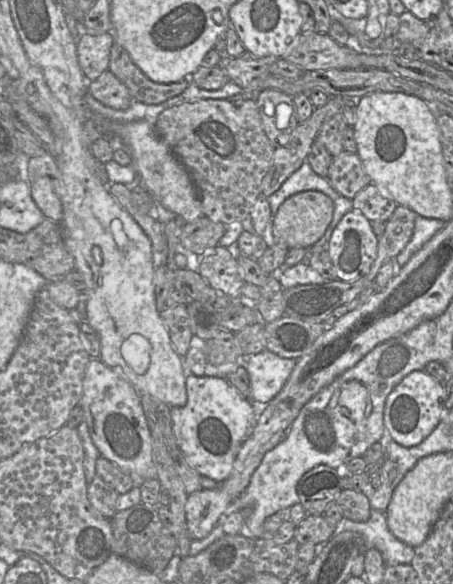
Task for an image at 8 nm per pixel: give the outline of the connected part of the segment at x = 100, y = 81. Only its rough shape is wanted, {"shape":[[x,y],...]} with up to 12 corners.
{"shape":[[109,69],[90,81],[89,92],[116,110],[134,100]]}

